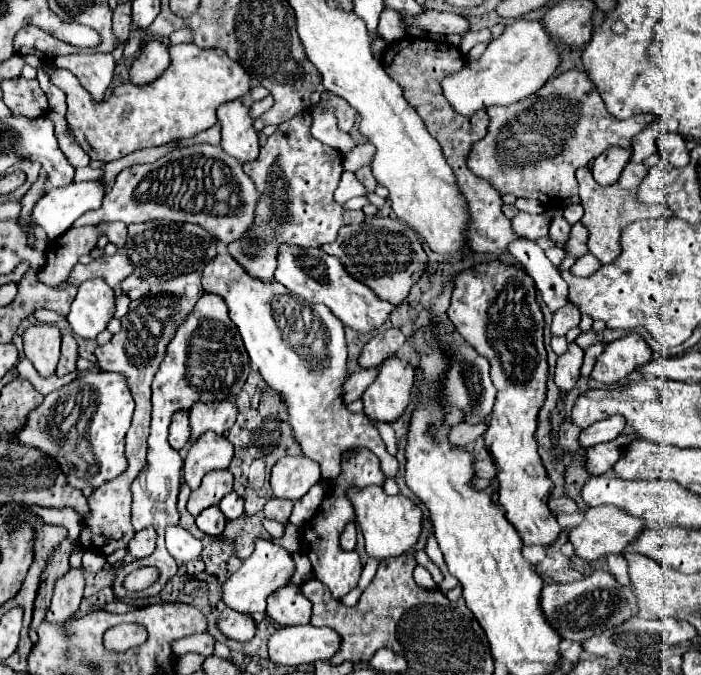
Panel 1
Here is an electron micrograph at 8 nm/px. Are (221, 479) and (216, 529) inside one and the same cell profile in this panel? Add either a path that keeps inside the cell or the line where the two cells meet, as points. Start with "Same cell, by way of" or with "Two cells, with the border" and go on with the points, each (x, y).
Two cells, with the border (196, 518), (197, 515), (199, 515), (199, 513), (203, 511), (203, 509), (208, 509), (209, 507), (218, 505)

